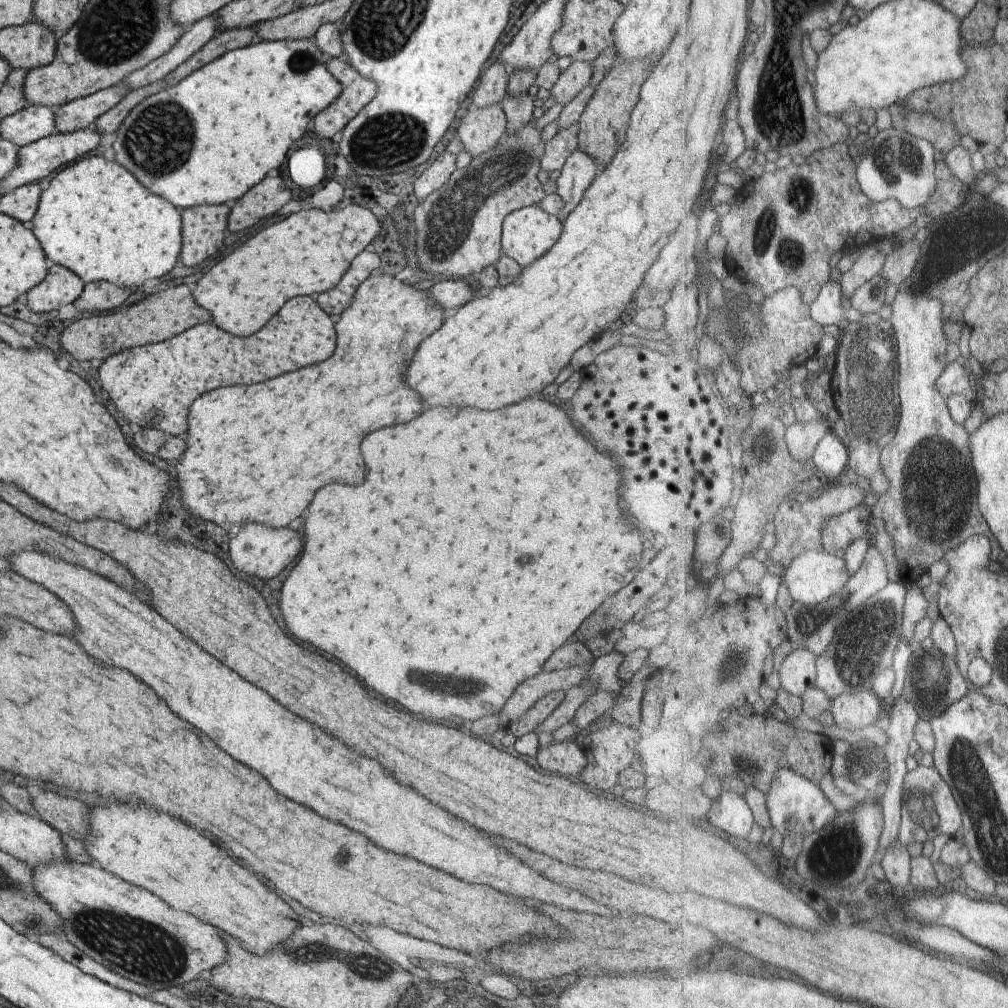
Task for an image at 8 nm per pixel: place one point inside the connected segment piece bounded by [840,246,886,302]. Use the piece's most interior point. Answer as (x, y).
(872, 262)

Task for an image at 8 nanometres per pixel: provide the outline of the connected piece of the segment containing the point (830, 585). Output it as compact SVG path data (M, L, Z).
M807 551L798 556L793 564L783 572L783 578L788 582L794 600L808 605L819 604L836 595L844 586L847 586L852 577L847 559L823 551Z

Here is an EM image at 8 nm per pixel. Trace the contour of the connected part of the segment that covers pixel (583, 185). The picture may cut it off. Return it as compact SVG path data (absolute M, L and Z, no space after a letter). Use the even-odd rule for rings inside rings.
M579 148L575 149L563 163L556 179L556 193L564 202L559 217L561 221L582 198L599 168L600 165L596 163L596 160Z

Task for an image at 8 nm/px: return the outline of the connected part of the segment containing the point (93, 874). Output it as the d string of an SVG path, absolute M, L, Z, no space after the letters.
M57 860L55 864L43 865L42 867L33 869L32 885L34 886L35 892L60 916L60 920L64 924L61 928L61 932L63 932L62 938L67 939L67 942L70 942L76 949L79 949L81 953L86 954L100 965L105 966L105 968L108 968L111 972L127 980L145 985L151 991L161 990L162 988L177 991L183 982L189 982L189 980L195 979L195 976L197 976L199 972L209 972L213 967L219 966L223 961L227 960L226 936L222 935L222 932L220 932L218 928L215 928L212 924L201 922L193 915L185 914L183 911L171 908L156 894L121 880L118 876L103 870L97 864L73 863Z

